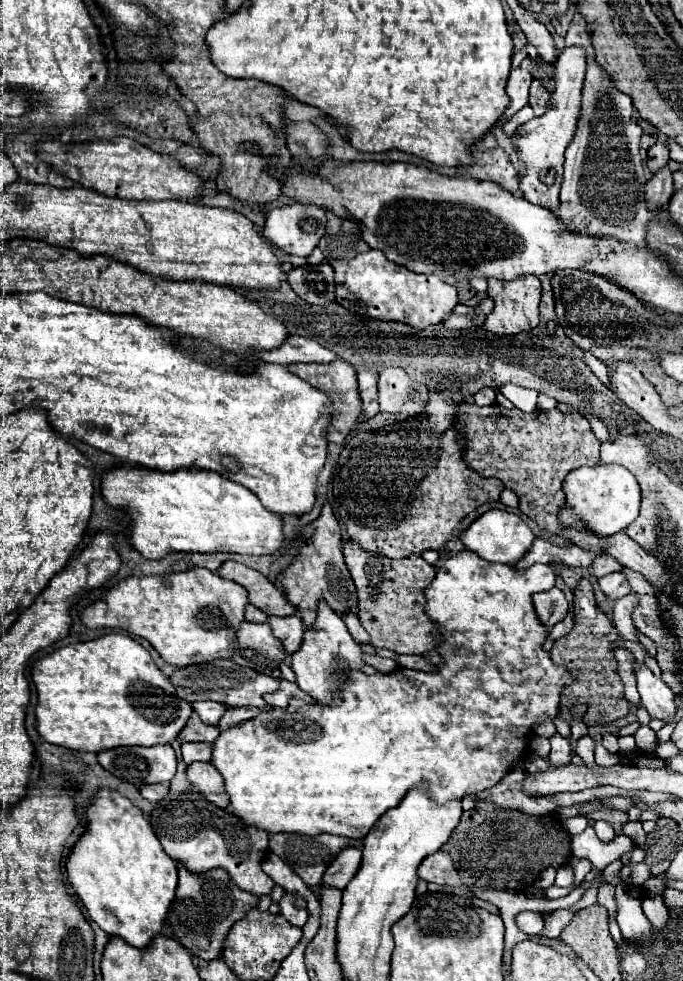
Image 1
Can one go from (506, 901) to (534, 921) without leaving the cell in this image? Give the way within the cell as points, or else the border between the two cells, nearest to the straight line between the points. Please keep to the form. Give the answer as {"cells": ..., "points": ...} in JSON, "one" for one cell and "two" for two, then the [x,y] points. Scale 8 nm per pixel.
{"cells":"two","points":[[533,936],[524,934],[518,928],[516,916],[523,911],[542,913]]}

